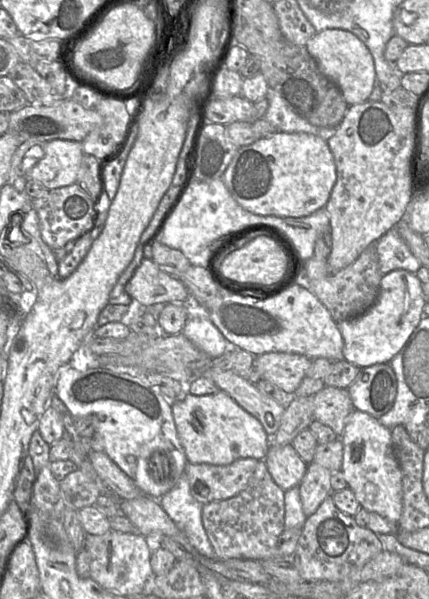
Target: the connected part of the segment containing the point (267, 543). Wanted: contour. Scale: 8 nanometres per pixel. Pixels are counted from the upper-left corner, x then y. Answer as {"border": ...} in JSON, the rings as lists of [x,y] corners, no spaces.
{"border":[[[259,460],[255,471],[246,484],[246,486],[235,496],[225,499],[225,500],[220,500],[216,502],[210,502],[202,507],[202,522],[204,529],[206,531],[206,534],[208,536],[208,539],[212,545],[212,548],[215,553],[215,557],[220,559],[220,560],[227,560],[227,559],[250,559],[250,560],[256,560],[256,561],[261,561],[264,559],[269,559],[269,558],[274,558],[274,557],[290,557],[290,556],[282,556],[278,550],[278,538],[280,534],[284,531],[284,516],[285,516],[285,504],[284,504],[284,493],[285,491],[279,487],[275,481],[273,480],[271,474],[268,471],[267,465],[264,460]]]}

